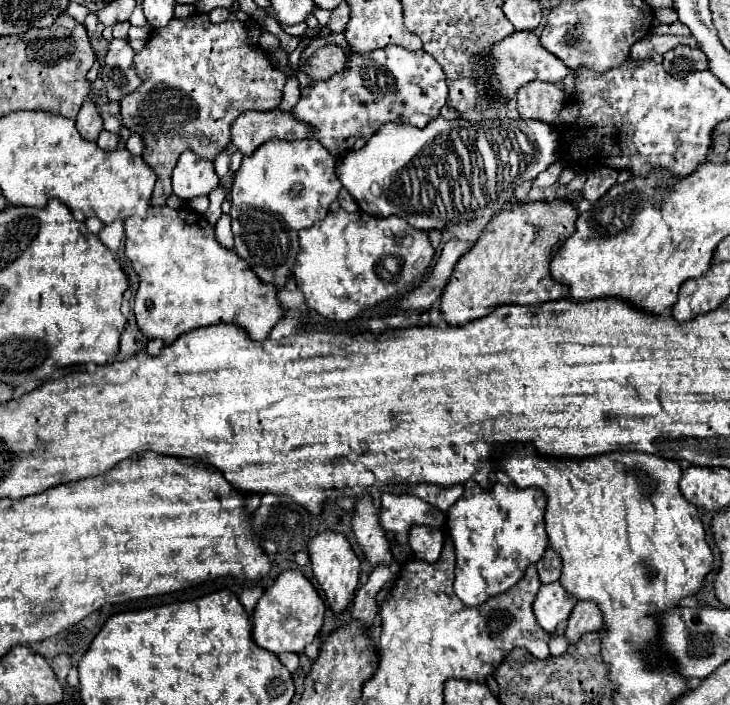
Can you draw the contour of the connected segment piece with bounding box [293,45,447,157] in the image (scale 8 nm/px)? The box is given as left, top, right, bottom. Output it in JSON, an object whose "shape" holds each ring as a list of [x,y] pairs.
{"shape":[[[387,45],[369,55],[349,53],[349,67],[343,73],[301,89],[301,99],[293,113],[297,119],[313,125],[317,129],[315,139],[339,157],[341,151],[351,151],[357,139],[367,141],[387,121],[425,127],[431,119],[439,117],[445,101],[445,75],[429,53]]]}

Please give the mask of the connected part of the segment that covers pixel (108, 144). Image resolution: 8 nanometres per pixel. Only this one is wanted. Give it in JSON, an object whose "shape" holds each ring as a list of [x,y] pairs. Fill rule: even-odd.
{"shape":[[[101,131],[99,139],[97,139],[97,145],[105,151],[113,151],[113,149],[119,147],[119,139],[117,139],[117,135],[113,135],[109,131]]]}

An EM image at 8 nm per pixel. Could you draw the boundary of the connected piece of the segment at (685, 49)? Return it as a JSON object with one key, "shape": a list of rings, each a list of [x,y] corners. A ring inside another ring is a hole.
{"shape":[[[677,45],[663,55],[663,69],[673,77],[685,77],[691,71],[707,69],[707,57],[689,45]]]}

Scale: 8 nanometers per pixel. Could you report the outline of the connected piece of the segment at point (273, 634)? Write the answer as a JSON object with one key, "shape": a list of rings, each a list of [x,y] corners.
{"shape":[[[293,569],[283,571],[257,601],[257,607],[253,611],[253,641],[261,649],[267,649],[275,655],[283,651],[303,653],[305,645],[311,643],[319,633],[323,625],[323,613],[323,599],[319,597],[317,589],[303,577],[303,573]]]}

